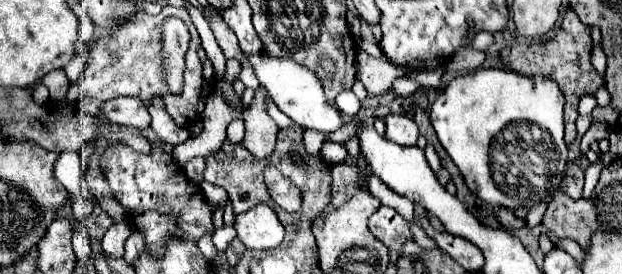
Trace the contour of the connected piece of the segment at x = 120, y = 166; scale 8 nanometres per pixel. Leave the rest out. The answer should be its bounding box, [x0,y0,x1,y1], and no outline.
[101,144,213,256]

